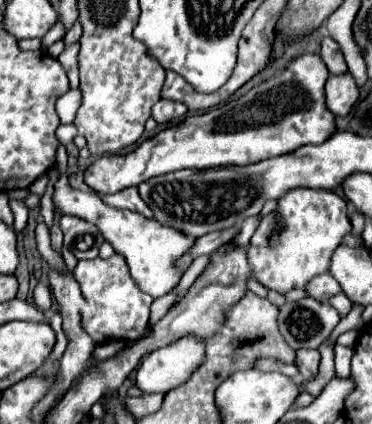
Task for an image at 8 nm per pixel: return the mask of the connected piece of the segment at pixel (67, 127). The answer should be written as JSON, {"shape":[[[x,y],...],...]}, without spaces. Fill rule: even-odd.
{"shape":[[[60,124],[56,130],[56,137],[63,145],[72,142],[77,134],[77,128],[73,124]]]}

